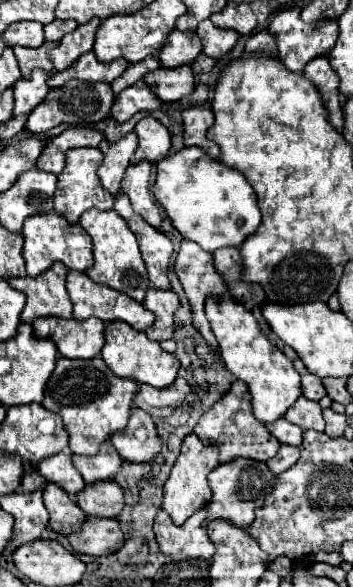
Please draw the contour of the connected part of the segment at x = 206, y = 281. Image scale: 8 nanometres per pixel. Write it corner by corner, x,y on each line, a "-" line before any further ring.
183,240
181,242
181,248
179,248
179,254
177,254
177,260
175,260
175,274
187,294
187,300
189,300
189,306
191,306
191,312
193,312
193,326
205,336
207,344
217,350
217,340
209,328
209,320
205,318
205,300
209,296
213,298
221,298
227,294
227,286
223,282
223,278
219,276
219,272
215,272
215,266
213,266
213,260
211,260
211,254
205,252
203,248
199,248
199,244
195,242
189,242
189,240

